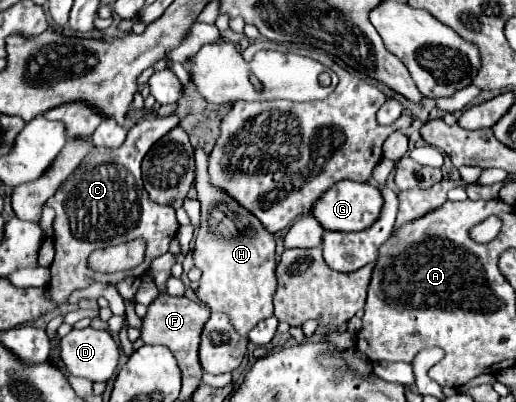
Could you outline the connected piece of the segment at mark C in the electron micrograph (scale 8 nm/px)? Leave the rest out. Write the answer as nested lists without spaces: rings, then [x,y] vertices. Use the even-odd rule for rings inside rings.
[[[177,115],[167,117],[147,117],[133,125],[127,133],[127,139],[117,151],[109,147],[93,147],[87,163],[79,165],[69,179],[59,187],[59,191],[47,201],[49,207],[55,209],[55,259],[51,263],[51,279],[47,283],[47,297],[61,305],[67,305],[69,295],[77,289],[89,287],[93,281],[111,283],[129,277],[143,275],[149,269],[149,263],[167,253],[171,239],[177,235],[179,223],[175,219],[175,209],[169,205],[159,205],[145,195],[143,179],[141,179],[141,161],[145,153],[151,149],[155,141],[159,141],[165,133],[179,125]],[[131,239],[145,239],[147,253],[145,261],[129,271],[117,273],[97,273],[89,269],[89,255],[107,245],[107,243],[127,243]]]

